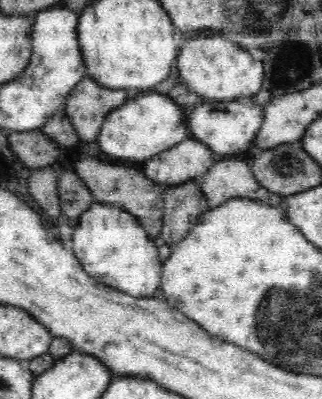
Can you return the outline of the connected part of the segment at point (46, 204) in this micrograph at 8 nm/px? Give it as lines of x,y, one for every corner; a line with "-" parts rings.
46,166
33,171
28,181
28,192
34,196
34,200
48,215
59,217
62,214
56,166

